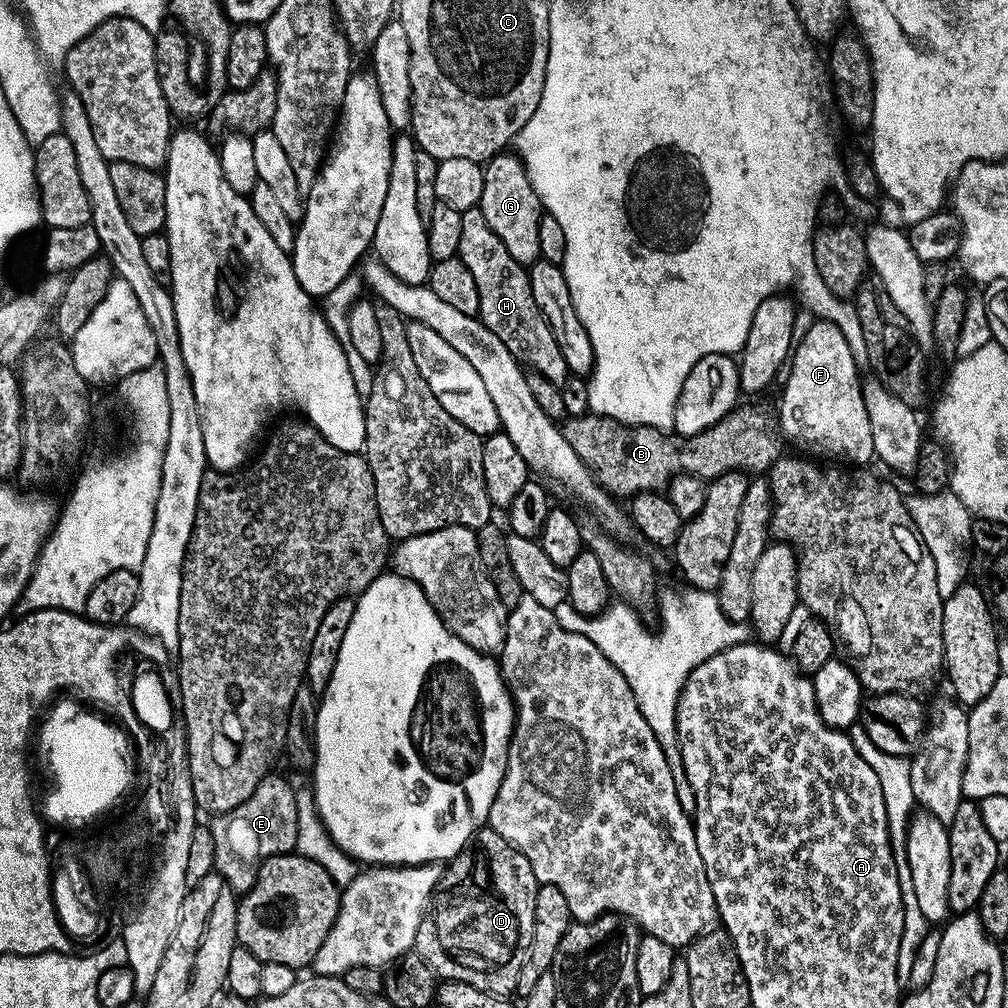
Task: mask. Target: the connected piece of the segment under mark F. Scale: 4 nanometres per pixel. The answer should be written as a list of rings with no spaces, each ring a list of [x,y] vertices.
[[[813,319],[806,330],[806,338],[794,345],[791,353],[790,367],[787,369],[788,381],[780,396],[778,423],[785,441],[793,440],[813,457],[823,458],[828,462],[843,462],[848,466],[868,466],[868,463],[873,463],[876,454],[874,434],[870,434],[870,418],[866,414],[862,375],[860,376],[862,372],[854,362],[854,345],[848,339],[849,333],[838,330],[834,322]]]

